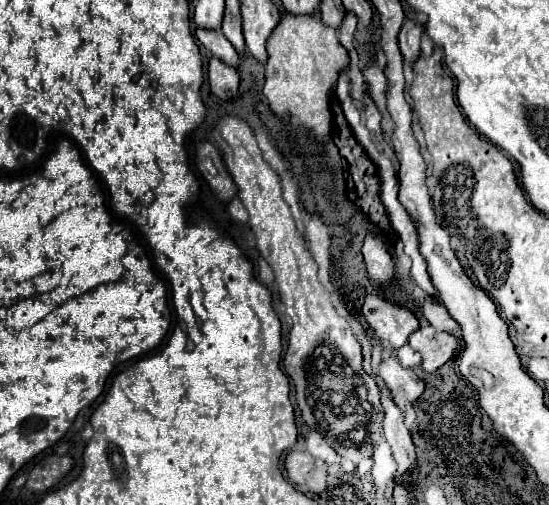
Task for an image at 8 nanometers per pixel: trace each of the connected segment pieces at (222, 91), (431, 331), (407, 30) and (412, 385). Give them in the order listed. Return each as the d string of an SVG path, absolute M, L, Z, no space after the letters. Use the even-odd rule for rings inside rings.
M213 57L207 65L207 73L209 73L209 87L211 87L213 95L217 95L219 99L225 99L225 101L237 97L237 89L239 89L237 69L233 69L231 65Z
M423 325L419 327L411 337L409 337L409 345L421 353L423 361L421 361L421 369L427 373L433 373L435 369L439 369L443 363L447 363L455 349L457 349L457 341L453 341L451 333L445 331L437 331L431 325Z
M405 19L403 25L401 25L401 31L397 35L399 37L399 49L401 49L403 57L405 57L405 75L411 73L411 65L419 57L421 33L423 33L423 25L419 25L419 23L411 21L411 19Z
M393 355L381 359L379 375L391 389L391 397L401 409L405 409L405 403L413 403L423 393L423 381L415 375L415 371L401 367L397 357Z

